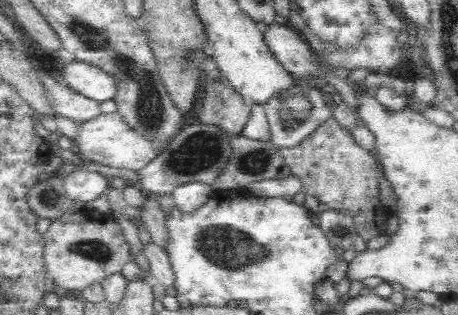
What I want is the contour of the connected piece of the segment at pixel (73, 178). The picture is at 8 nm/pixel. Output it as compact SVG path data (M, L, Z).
M78 167L67 175L63 175L65 195L85 205L92 200L104 197L106 190L111 188L108 183L108 178L101 173Z

